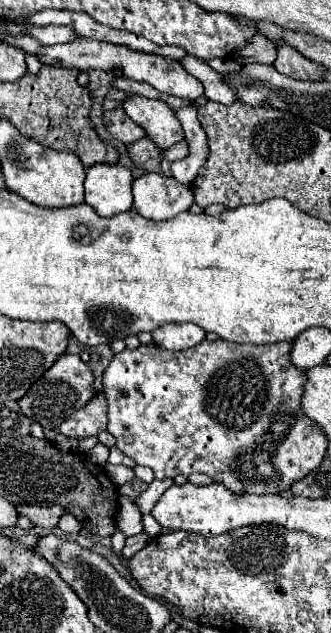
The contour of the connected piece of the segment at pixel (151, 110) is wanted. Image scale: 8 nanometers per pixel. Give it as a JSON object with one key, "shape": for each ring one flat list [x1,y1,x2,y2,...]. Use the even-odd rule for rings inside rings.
{"shape":[[129,95,123,101,125,113,147,131,147,137,157,143,161,149,183,141,183,127,175,111,157,99,147,99,141,95]]}

